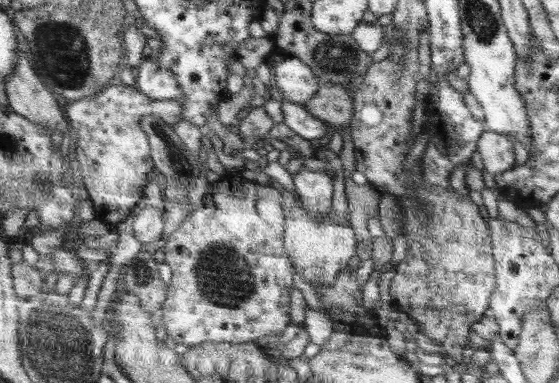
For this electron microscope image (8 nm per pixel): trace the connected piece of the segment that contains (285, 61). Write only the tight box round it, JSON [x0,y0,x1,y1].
[275,55,321,102]

